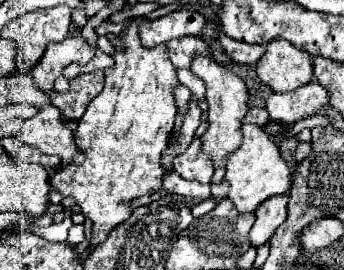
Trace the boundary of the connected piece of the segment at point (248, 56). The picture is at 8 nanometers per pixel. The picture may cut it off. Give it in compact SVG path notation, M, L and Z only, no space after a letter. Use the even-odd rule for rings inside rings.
M227 34L219 36L219 42L225 50L225 54L239 64L247 64L247 66L255 66L259 62L259 58L265 54L265 46L255 46L255 44L247 44L247 42L239 42L229 38Z

